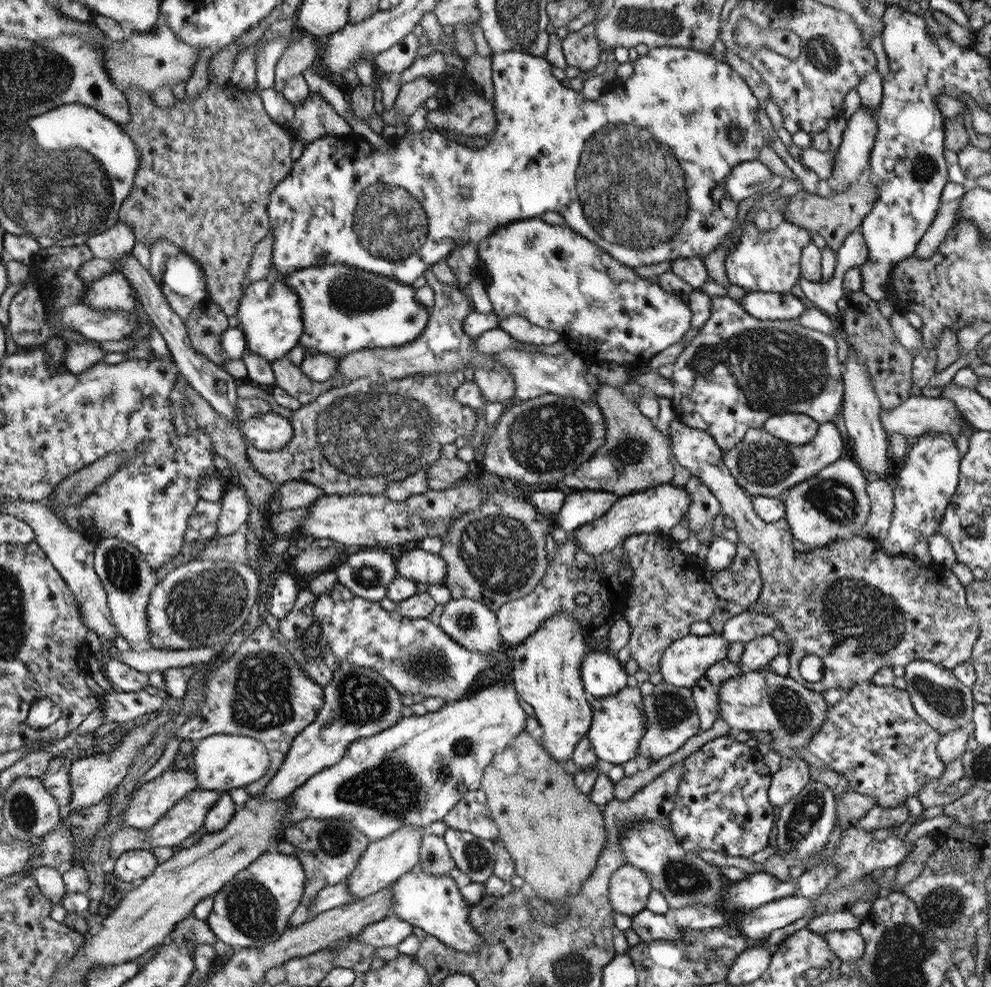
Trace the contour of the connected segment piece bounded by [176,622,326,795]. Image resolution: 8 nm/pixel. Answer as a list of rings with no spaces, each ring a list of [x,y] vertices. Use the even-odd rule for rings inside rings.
[[[262,622],[252,634],[240,645],[240,649],[234,652],[224,663],[214,668],[204,684],[204,702],[198,702],[198,709],[192,719],[188,719],[176,730],[179,740],[186,739],[197,742],[210,735],[236,735],[250,736],[260,740],[267,746],[268,756],[271,757],[270,770],[267,774],[246,785],[244,788],[250,795],[262,793],[280,765],[284,757],[291,750],[292,743],[300,731],[311,726],[318,718],[319,711],[326,703],[324,688],[312,681],[303,670],[302,666],[294,661],[288,649],[275,637],[270,627]]]

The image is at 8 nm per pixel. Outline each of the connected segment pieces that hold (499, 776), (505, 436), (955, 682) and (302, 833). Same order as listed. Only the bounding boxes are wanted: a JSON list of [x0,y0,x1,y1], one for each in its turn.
[[479,730,606,908],[479,374,607,487],[905,660,973,735],[284,818,370,928]]

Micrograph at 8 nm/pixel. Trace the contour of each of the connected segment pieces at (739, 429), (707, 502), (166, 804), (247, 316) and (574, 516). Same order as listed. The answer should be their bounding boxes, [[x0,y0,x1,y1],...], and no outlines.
[[670,296,843,453],[685,476,723,547],[124,769,199,830],[236,264,304,363],[552,490,618,534]]

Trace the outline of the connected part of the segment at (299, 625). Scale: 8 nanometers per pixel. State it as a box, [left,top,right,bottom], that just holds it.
[279,588,317,640]

